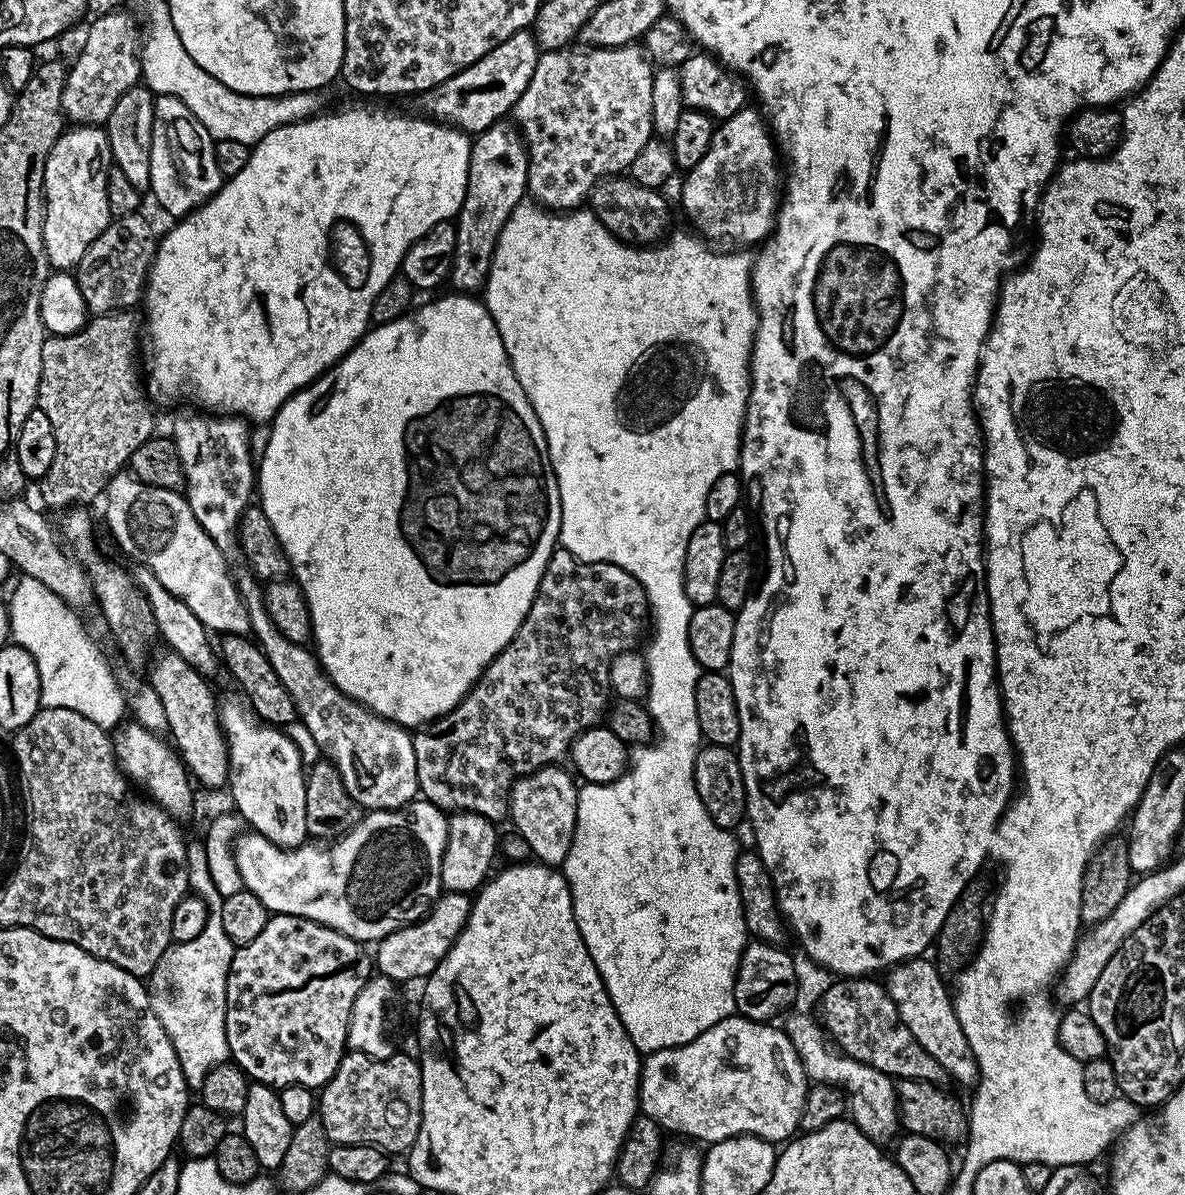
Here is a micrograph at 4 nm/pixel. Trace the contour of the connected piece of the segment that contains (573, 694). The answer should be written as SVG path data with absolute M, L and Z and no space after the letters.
M557 547L546 562L546 570L540 579L534 602L530 606L522 626L514 634L512 641L484 667L484 672L477 678L475 686L465 694L462 702L458 702L458 706L454 706L454 710L450 710L444 716L438 717L437 720L431 720L428 724L415 729L412 745L414 746L414 762L418 770L419 795L430 801L434 806L445 810L482 814L482 818L493 822L500 822L503 816L505 819L510 812L512 785L521 776L529 776L531 772L537 772L539 768L559 765L560 759L563 756L565 759L569 755L572 741L580 733L585 732L588 728L597 727L605 719L610 703L608 665L620 652L626 652L637 647L636 639L640 636L640 627L643 624L645 627L649 612L648 595L644 592L644 587L630 573L622 570L622 566L603 564L602 562L586 562L580 560L574 554L570 554L565 548Z

